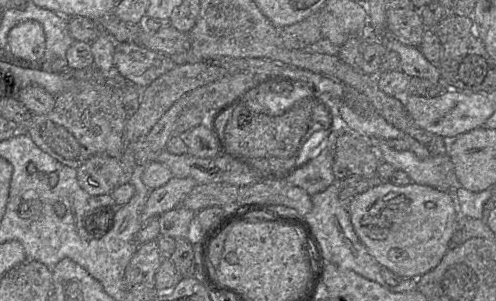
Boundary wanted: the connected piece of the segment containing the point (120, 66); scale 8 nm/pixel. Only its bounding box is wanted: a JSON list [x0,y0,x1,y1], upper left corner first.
[113,42,177,90]

